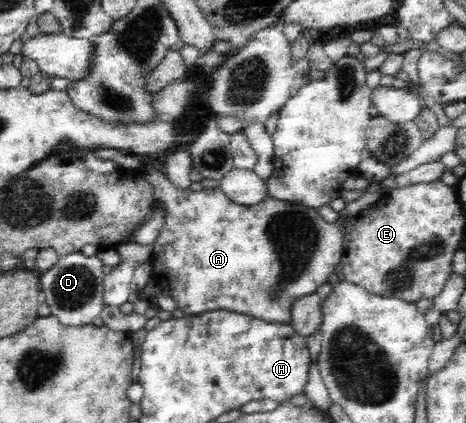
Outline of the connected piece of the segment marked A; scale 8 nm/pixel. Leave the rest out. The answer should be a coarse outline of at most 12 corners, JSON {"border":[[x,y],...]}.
{"border":[[176,187],[151,280],[185,315],[290,324],[345,227],[267,196]]}

